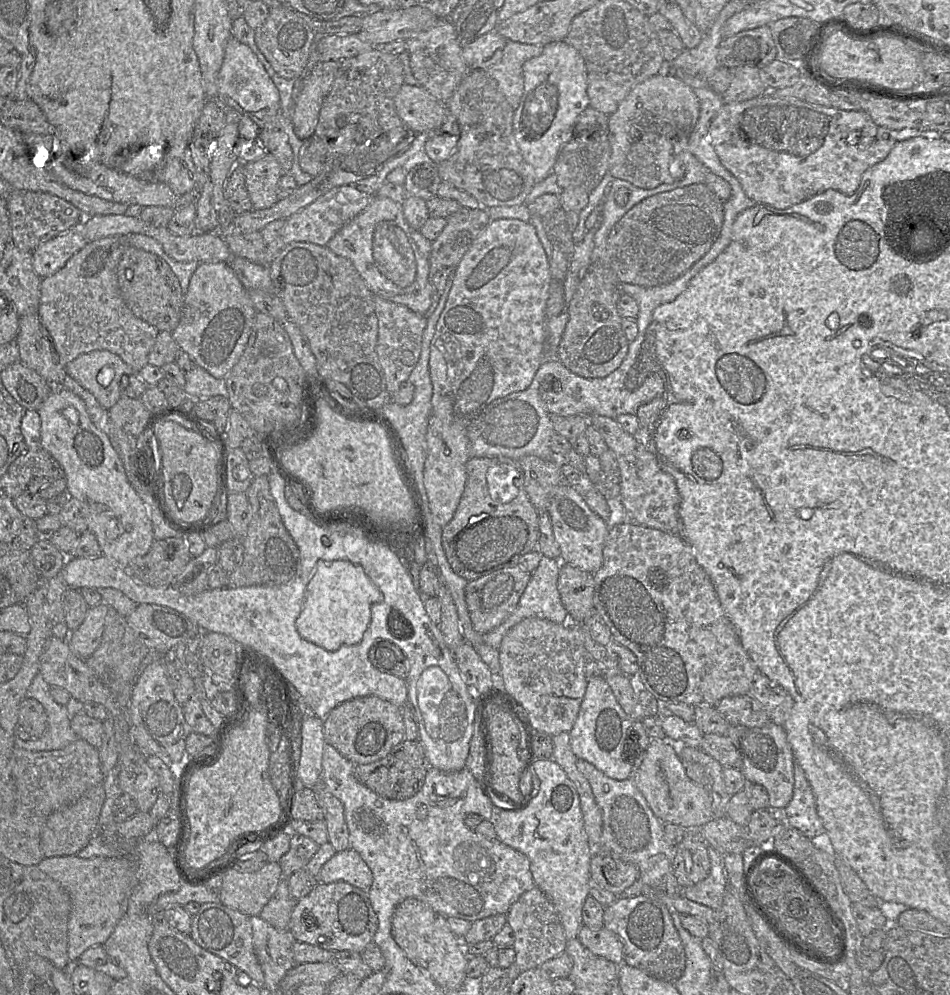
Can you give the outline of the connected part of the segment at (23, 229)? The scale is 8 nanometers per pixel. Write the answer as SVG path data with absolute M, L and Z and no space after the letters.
M15 190L6 201L12 241L21 249L34 251L44 242L66 232L85 216L70 202L45 192Z

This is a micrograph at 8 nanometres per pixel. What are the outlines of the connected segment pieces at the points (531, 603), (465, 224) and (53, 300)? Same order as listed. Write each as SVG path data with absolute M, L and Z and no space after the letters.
M441 546L438 547L438 552L436 552L435 556L437 559L437 567L440 571L443 582L448 587L449 593L455 604L463 639L469 642L472 646L480 646L481 644L486 644L495 649L499 649L499 646L505 634L514 625L516 625L525 618L536 617L561 624L568 615L566 609L561 602L560 594L557 588L559 570L562 565L561 560L551 559L543 556L539 562L538 567L531 573L531 578L524 592L522 593L515 610L498 627L494 628L488 633L480 634L474 630L467 609L467 604L465 600L465 587L468 581L454 573L450 564L447 561L447 558L444 557Z
M460 209L446 218L446 225L432 242L429 261L429 280L443 268L456 268L472 243L491 222L484 209Z
M107 236L90 242L74 254L59 271L41 281L41 297L38 314L48 330L63 365L79 355L95 350L107 350L118 355L138 373L148 364L158 329L136 317L125 302L118 286L117 267L127 247L125 236Z

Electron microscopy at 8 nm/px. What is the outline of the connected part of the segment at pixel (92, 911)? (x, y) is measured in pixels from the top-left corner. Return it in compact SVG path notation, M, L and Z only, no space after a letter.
M78 855L45 857L38 868L58 882L70 895L68 957L78 960L92 946L103 945L126 913L132 889L137 884L133 859L121 857L80 858Z

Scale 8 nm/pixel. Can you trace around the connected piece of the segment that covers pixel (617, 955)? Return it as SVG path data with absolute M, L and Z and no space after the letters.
M580 927L577 938L594 955L603 957L617 965L623 964L623 942L613 931L602 927L591 930Z

